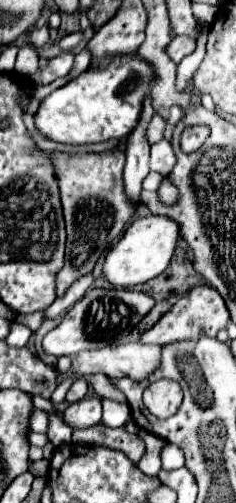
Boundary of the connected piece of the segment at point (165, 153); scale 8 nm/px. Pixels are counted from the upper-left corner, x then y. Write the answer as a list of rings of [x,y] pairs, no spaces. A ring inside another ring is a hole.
[[[163,139],[155,145],[151,145],[151,171],[157,171],[163,177],[167,177],[173,171],[175,163],[177,163],[177,157],[175,157],[175,151],[169,141]]]

